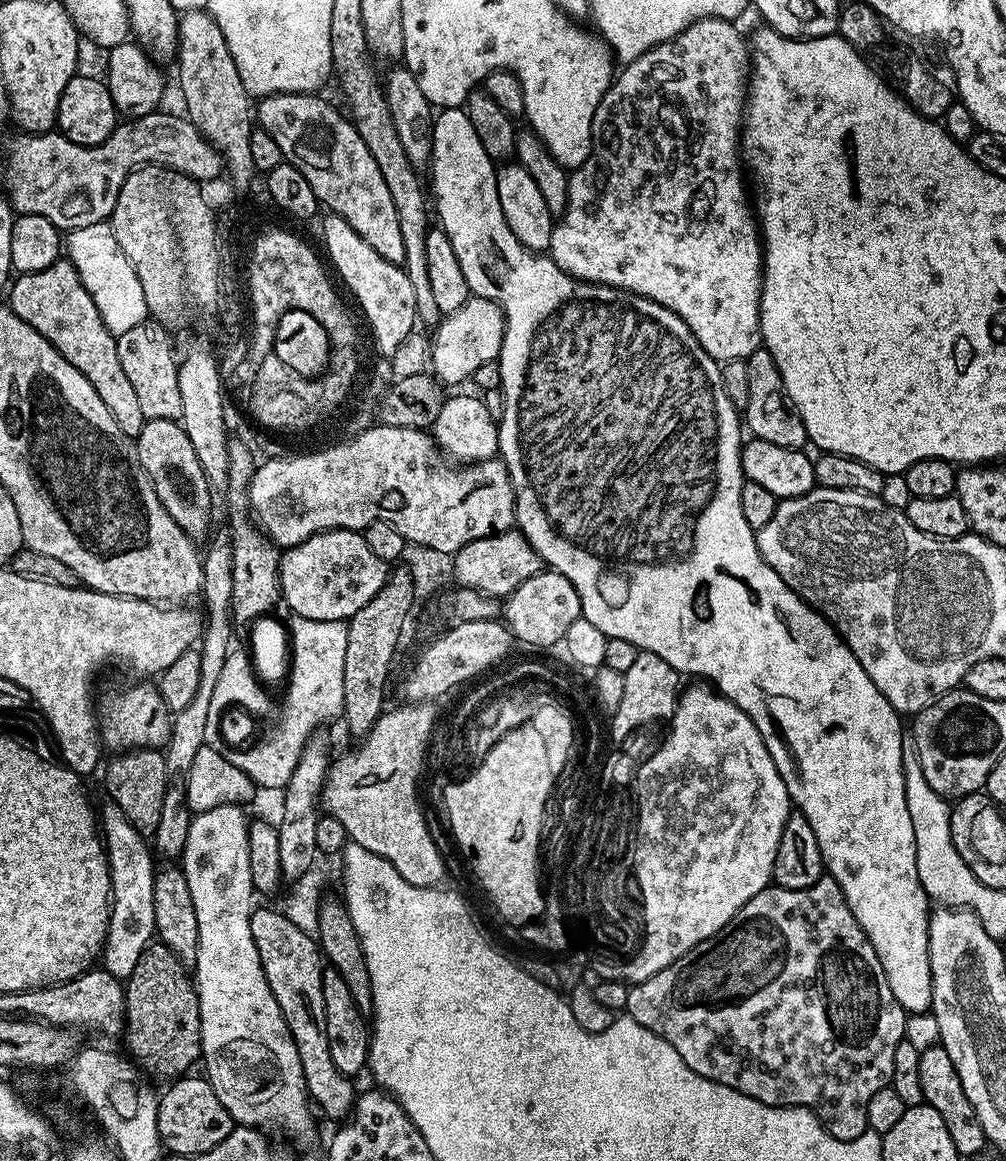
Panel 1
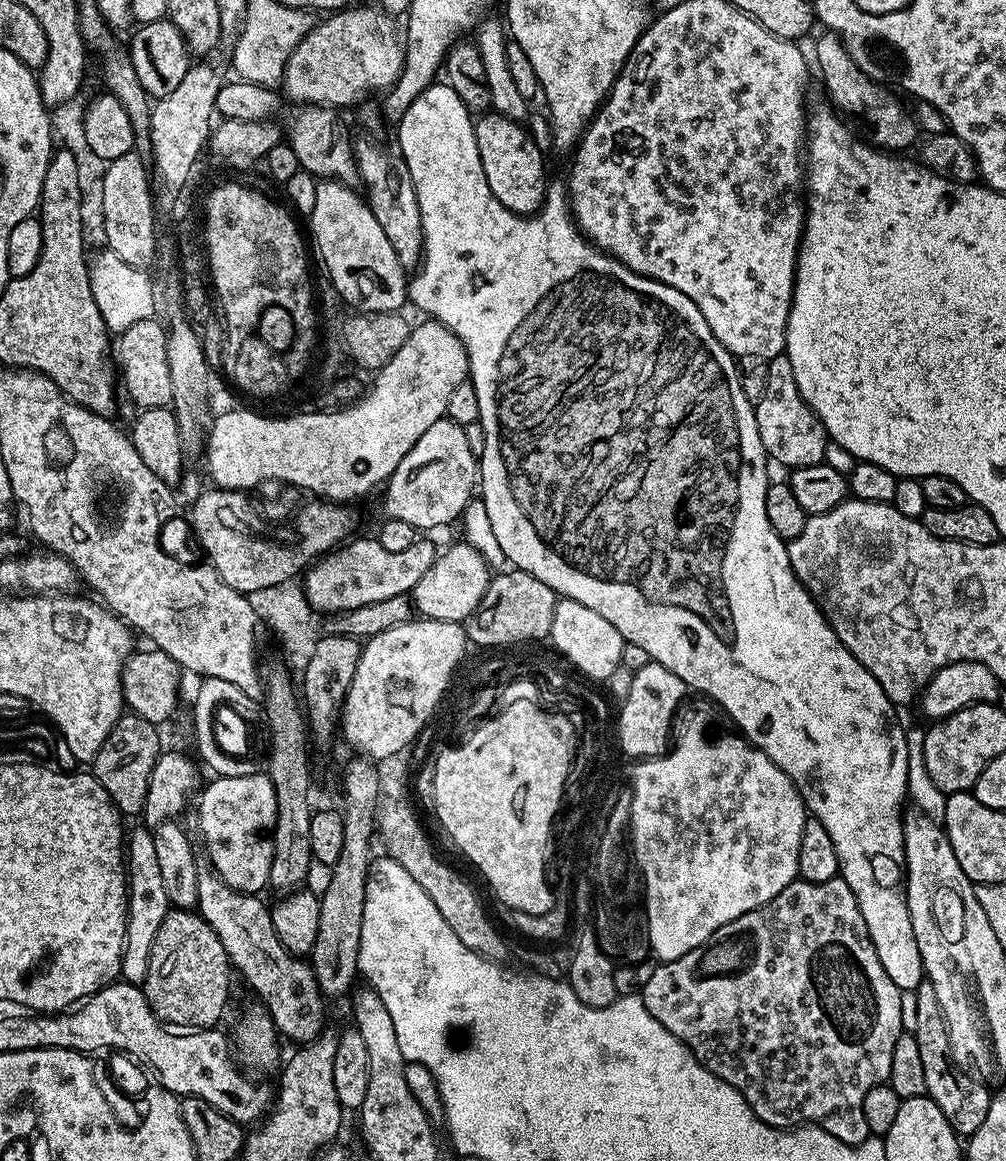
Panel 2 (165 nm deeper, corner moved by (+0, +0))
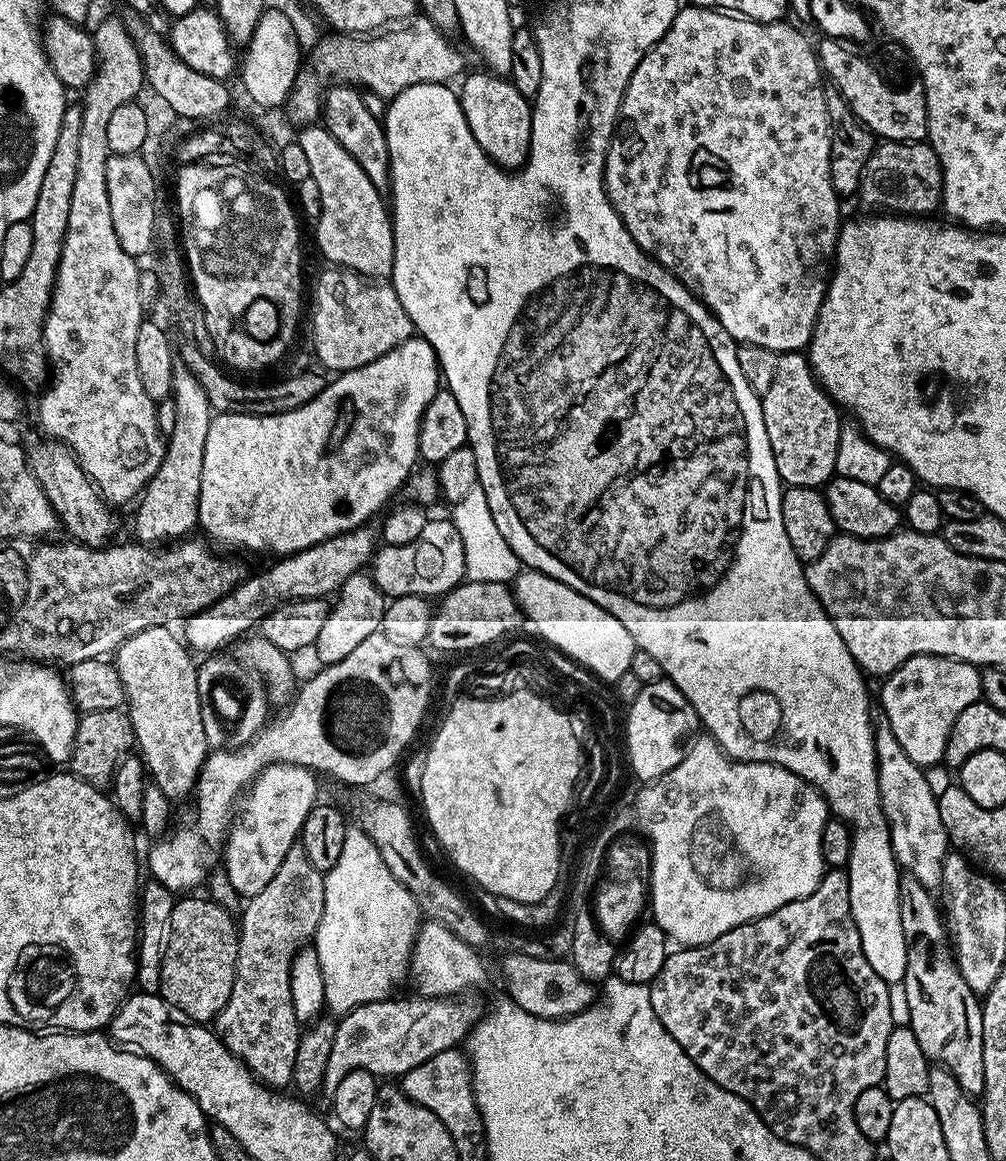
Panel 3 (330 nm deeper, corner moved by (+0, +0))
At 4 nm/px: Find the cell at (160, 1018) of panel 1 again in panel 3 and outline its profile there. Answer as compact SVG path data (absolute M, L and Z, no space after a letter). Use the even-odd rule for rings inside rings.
M188 894L177 899L174 910L170 914L168 934L164 942L162 978L158 995L172 1008L181 1012L187 1020L207 1025L215 1021L216 1015L222 1010L222 1006L226 1006L230 998L230 990L234 990L240 929L237 917L229 909L222 907L218 901L207 895L196 895L200 894Z

